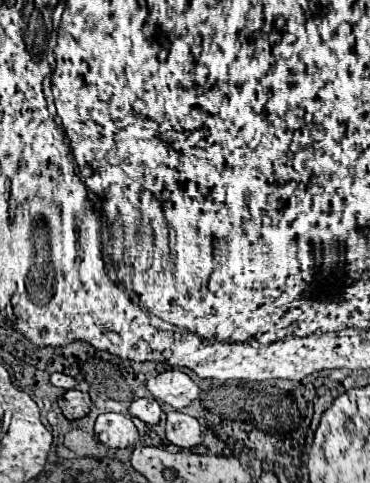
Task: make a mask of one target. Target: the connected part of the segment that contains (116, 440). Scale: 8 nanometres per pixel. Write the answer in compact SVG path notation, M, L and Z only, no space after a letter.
M103 413L95 421L95 435L107 447L125 449L135 445L139 439L137 427L133 425L131 415L125 413Z

